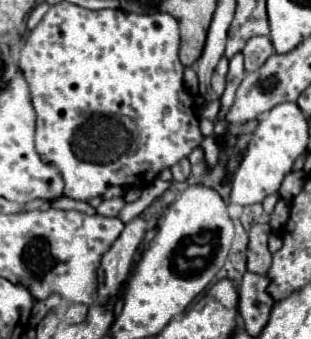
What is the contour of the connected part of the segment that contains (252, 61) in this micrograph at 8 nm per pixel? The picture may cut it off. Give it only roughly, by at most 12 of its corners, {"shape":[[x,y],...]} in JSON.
{"shape":[[269,37],[243,47],[245,71],[257,71],[275,51]]}

